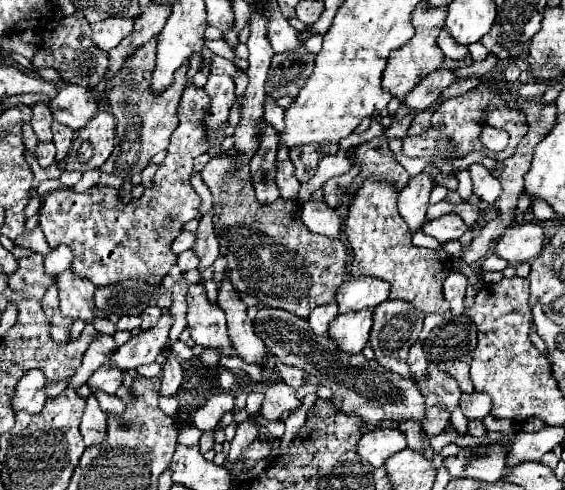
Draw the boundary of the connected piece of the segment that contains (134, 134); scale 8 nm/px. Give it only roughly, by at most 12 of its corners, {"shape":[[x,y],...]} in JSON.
{"shape":[[155,37],[107,89],[115,153],[99,169],[141,173],[165,151],[187,65],[159,97],[147,93]]}

